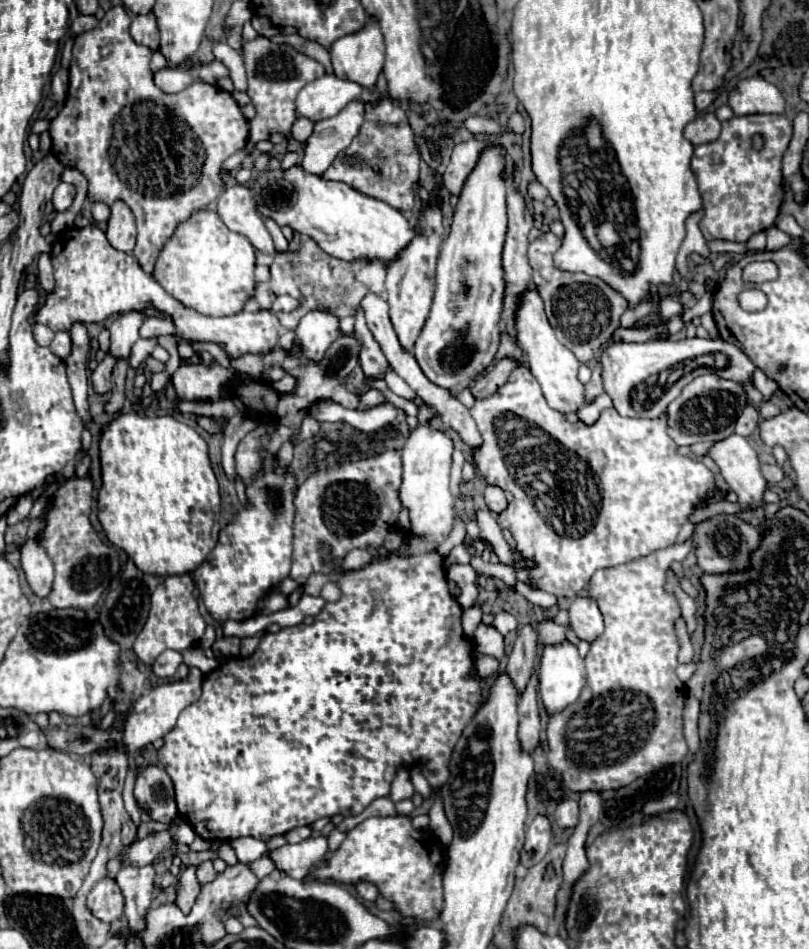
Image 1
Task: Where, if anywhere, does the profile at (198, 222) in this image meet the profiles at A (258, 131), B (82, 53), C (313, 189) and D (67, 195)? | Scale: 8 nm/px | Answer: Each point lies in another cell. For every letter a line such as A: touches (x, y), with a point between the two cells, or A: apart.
A: apart
B: touches (172, 234)
C: apart
D: apart

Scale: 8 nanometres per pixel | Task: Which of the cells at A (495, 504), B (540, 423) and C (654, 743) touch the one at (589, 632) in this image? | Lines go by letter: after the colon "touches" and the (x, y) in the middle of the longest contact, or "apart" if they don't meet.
A: apart
B: touches (577, 596)
C: touches (600, 613)

